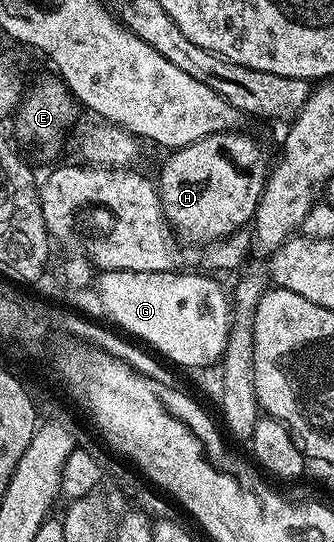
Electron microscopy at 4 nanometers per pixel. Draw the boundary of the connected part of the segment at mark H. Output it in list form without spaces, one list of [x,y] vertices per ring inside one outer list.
[[[241,132],[209,134],[168,154],[156,188],[165,219],[182,240],[213,242],[252,222],[268,178],[269,161],[260,143]]]

